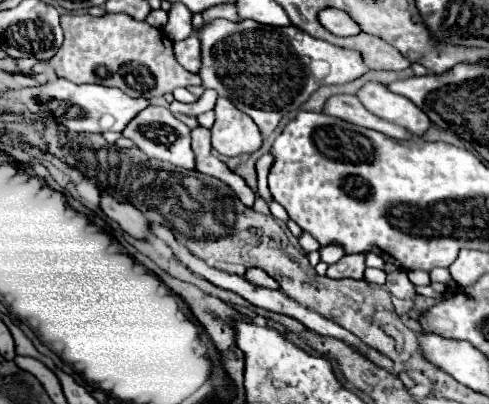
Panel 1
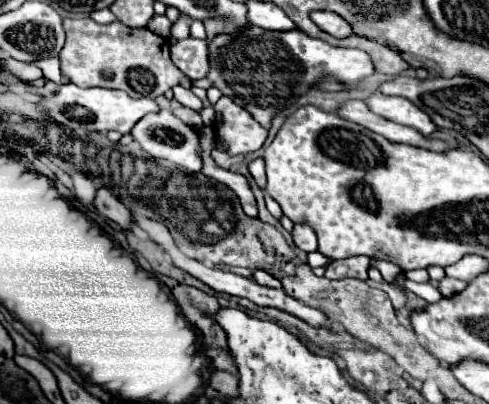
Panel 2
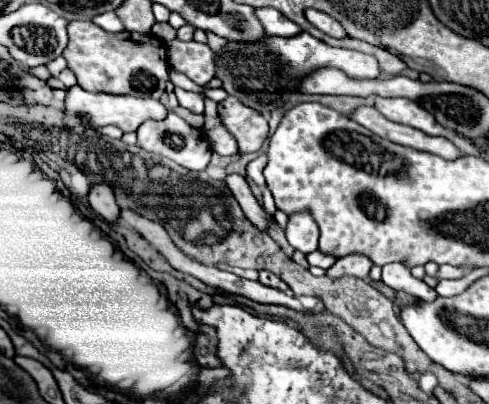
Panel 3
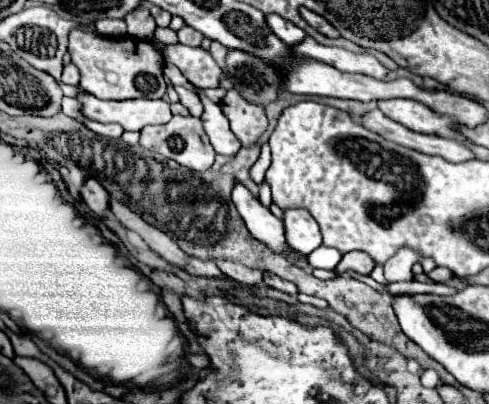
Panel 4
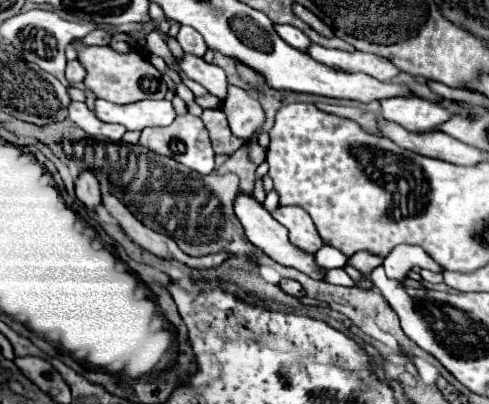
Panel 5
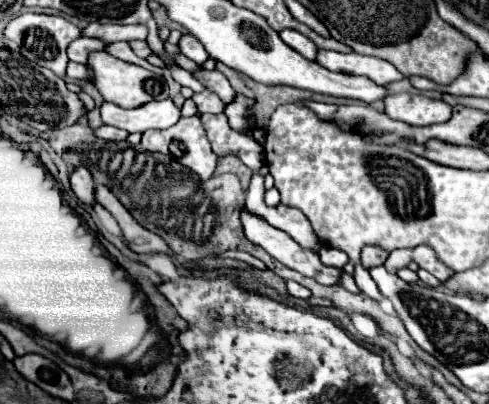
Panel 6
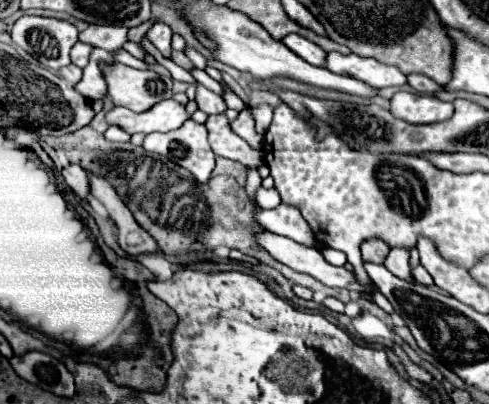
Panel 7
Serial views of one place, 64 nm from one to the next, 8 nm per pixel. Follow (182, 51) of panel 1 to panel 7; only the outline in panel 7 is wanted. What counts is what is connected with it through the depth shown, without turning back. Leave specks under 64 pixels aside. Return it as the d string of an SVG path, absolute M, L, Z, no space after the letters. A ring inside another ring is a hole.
M222 84L222 98L224 98L224 102L228 104L228 108L234 108L234 110L238 110L238 112L244 108L244 102L242 102L228 86L224 86L224 84Z

